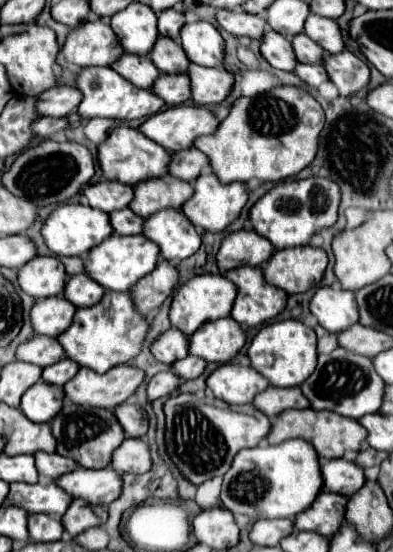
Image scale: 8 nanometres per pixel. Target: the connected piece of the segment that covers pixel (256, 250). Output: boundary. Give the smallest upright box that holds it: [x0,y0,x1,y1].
[216,230,274,272]

